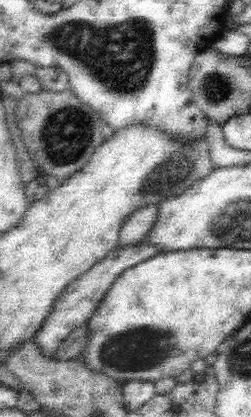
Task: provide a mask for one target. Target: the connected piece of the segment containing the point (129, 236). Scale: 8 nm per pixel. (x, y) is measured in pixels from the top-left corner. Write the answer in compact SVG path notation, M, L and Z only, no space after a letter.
M147 203L141 205L139 209L134 209L121 221L118 233L118 245L126 246L139 241L141 237L145 237L145 233L151 229L153 221L157 215L155 204Z

